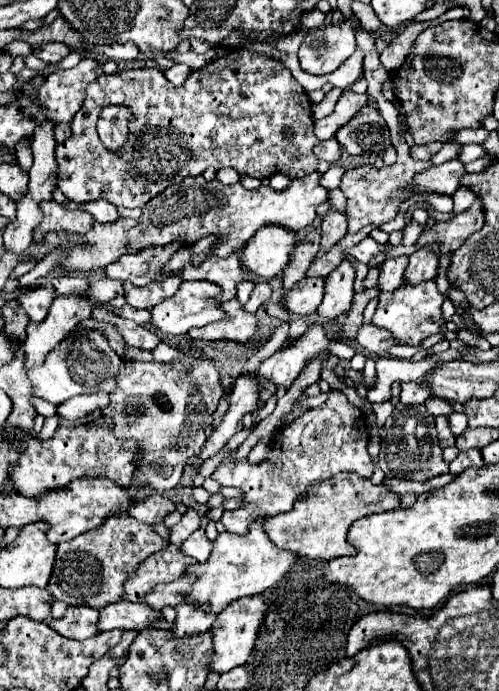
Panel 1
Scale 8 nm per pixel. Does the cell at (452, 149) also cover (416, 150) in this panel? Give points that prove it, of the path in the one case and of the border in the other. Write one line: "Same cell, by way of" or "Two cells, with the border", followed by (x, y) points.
Two cells, with the border (429, 161), (430, 157), (438, 153), (438, 151), (443, 147), (443, 144)

